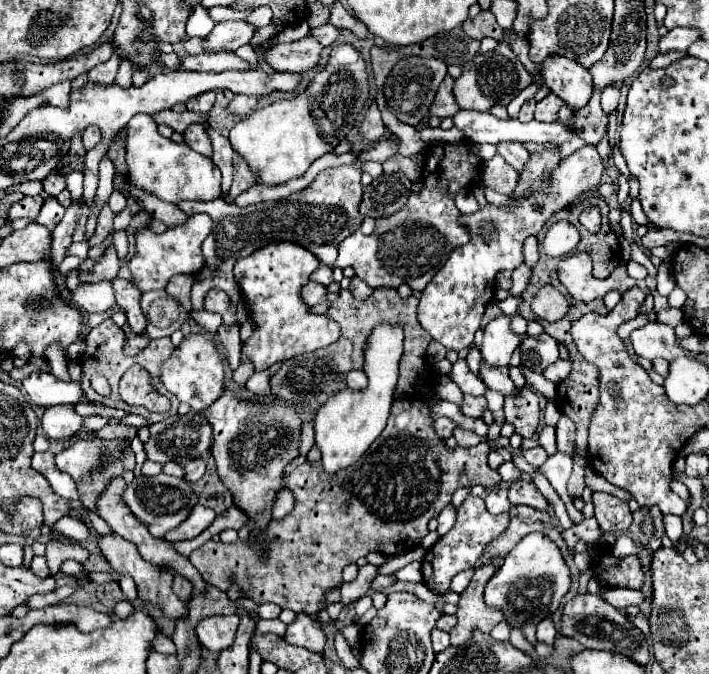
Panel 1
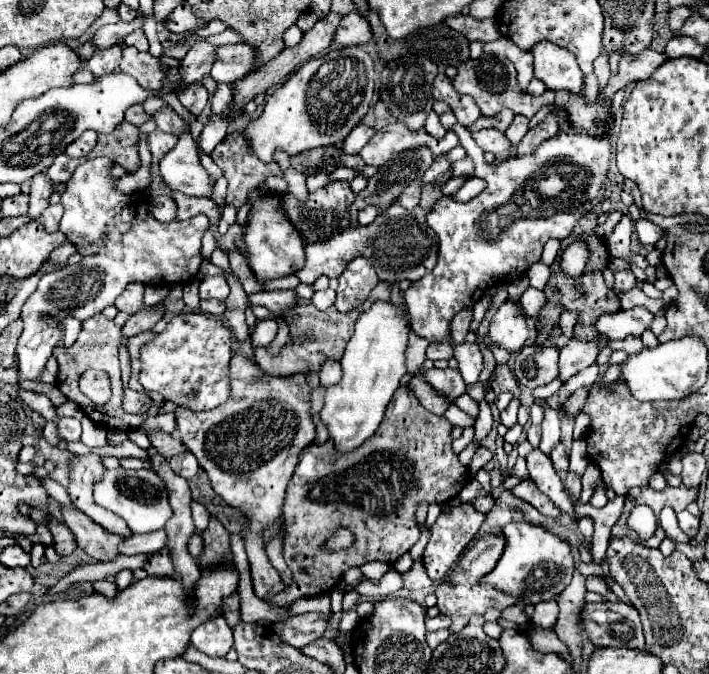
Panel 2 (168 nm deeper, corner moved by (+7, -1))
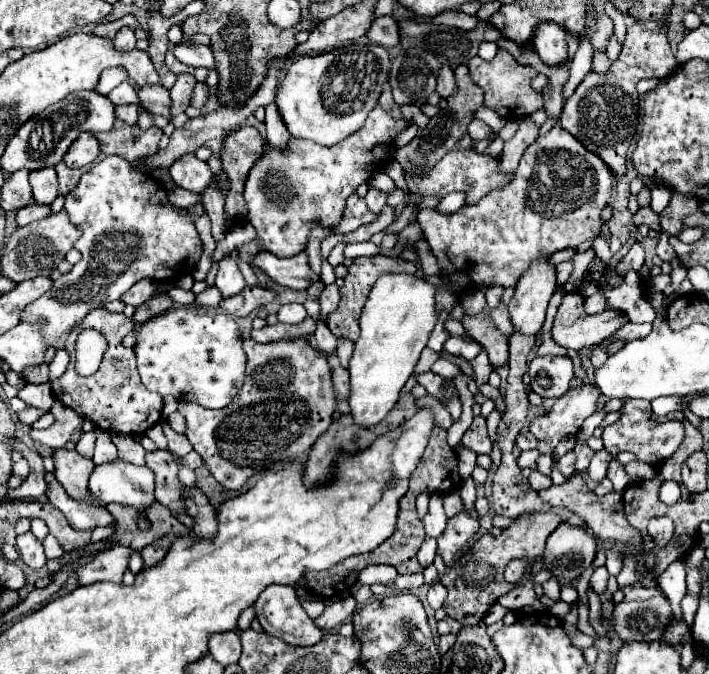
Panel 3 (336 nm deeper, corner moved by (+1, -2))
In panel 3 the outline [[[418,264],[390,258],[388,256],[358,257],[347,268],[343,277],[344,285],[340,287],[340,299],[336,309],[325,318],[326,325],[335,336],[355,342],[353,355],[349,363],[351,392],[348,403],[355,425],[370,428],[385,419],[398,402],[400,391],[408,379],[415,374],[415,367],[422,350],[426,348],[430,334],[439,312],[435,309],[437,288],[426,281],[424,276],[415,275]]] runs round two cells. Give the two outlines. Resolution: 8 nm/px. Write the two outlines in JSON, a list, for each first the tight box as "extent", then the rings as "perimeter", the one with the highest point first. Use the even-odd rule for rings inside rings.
[{"extent":[325,256,418,342],"perimeter":[[[388,256],[358,257],[354,259],[354,263],[347,268],[347,273],[343,277],[344,285],[339,289],[340,299],[338,306],[325,318],[326,325],[330,328],[330,332],[335,336],[356,342],[361,332],[359,327],[361,311],[378,277],[385,275],[385,273],[415,274],[418,268],[418,264],[405,261],[402,258],[390,258]]]},{"extent":[347,273,439,428],"perimeter":[[[385,273],[374,283],[361,311],[359,319],[361,332],[349,361],[351,392],[347,401],[351,407],[351,416],[355,425],[370,428],[385,419],[398,402],[401,389],[412,374],[415,374],[420,354],[426,348],[432,329],[438,321],[439,312],[435,309],[437,288],[426,281],[424,276],[419,277],[408,273]]]}]

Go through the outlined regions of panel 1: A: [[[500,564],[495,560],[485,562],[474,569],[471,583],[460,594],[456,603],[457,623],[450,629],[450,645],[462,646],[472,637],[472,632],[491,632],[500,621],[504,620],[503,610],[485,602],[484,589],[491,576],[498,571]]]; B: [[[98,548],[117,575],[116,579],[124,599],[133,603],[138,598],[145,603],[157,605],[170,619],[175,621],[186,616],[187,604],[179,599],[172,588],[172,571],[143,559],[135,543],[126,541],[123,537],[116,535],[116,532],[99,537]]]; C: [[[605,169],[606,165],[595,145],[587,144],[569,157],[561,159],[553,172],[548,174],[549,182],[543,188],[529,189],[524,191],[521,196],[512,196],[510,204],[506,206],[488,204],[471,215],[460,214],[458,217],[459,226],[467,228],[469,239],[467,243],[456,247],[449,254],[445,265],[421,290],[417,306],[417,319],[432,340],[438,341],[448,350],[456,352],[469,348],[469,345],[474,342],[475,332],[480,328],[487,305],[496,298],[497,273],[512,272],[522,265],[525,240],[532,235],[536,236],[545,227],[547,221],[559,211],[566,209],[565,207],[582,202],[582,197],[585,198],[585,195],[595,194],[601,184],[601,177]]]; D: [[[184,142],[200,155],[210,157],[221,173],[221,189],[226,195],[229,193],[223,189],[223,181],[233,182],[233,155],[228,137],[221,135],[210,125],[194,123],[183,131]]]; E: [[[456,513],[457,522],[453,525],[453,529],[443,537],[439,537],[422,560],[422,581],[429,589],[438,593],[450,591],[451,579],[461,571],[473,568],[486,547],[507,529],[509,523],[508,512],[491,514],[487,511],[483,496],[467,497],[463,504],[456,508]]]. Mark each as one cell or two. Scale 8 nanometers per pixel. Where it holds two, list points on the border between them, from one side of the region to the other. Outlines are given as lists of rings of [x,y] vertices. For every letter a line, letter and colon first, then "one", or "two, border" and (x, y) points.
A: one
B: two, border (117, 576), (127, 574), (135, 583), (138, 597)
C: one
D: two, border (206, 126), (205, 130), (211, 141), (211, 157)
E: one

